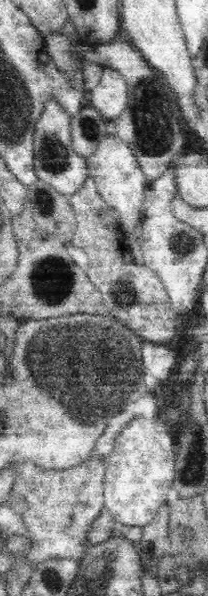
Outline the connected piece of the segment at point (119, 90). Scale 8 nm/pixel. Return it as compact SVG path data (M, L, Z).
M105 66L99 81L90 88L85 104L99 113L107 123L116 123L126 111L127 94L123 76L115 69Z

